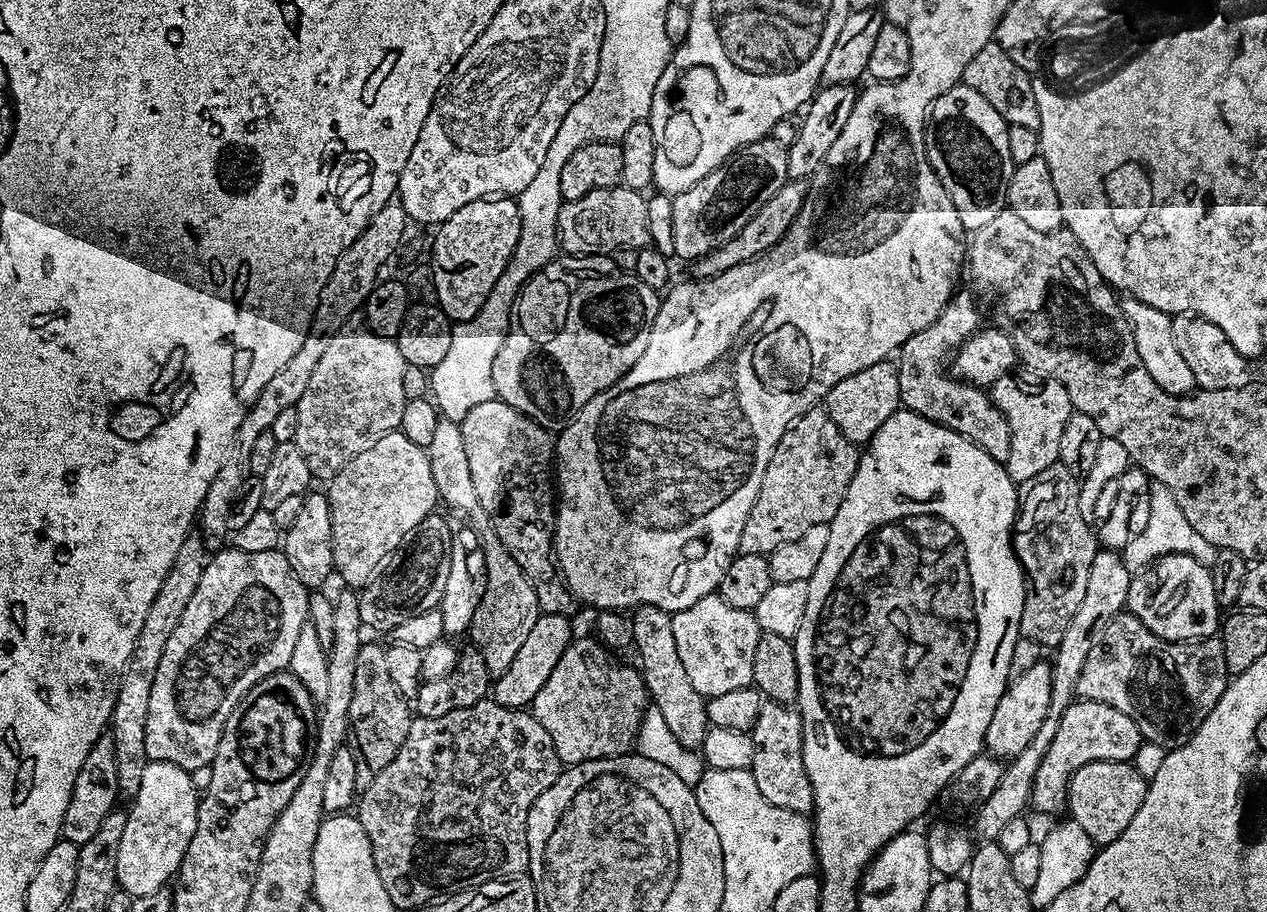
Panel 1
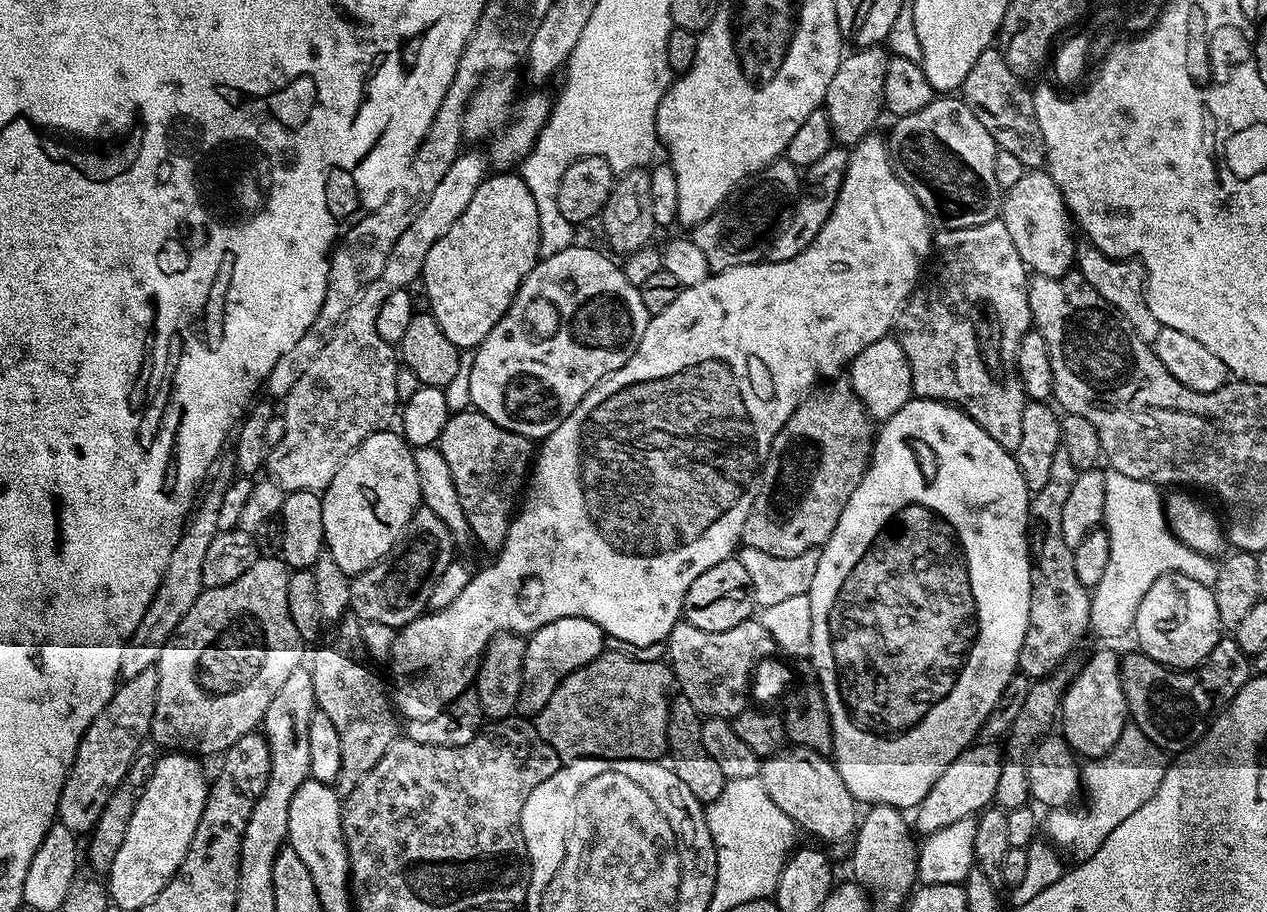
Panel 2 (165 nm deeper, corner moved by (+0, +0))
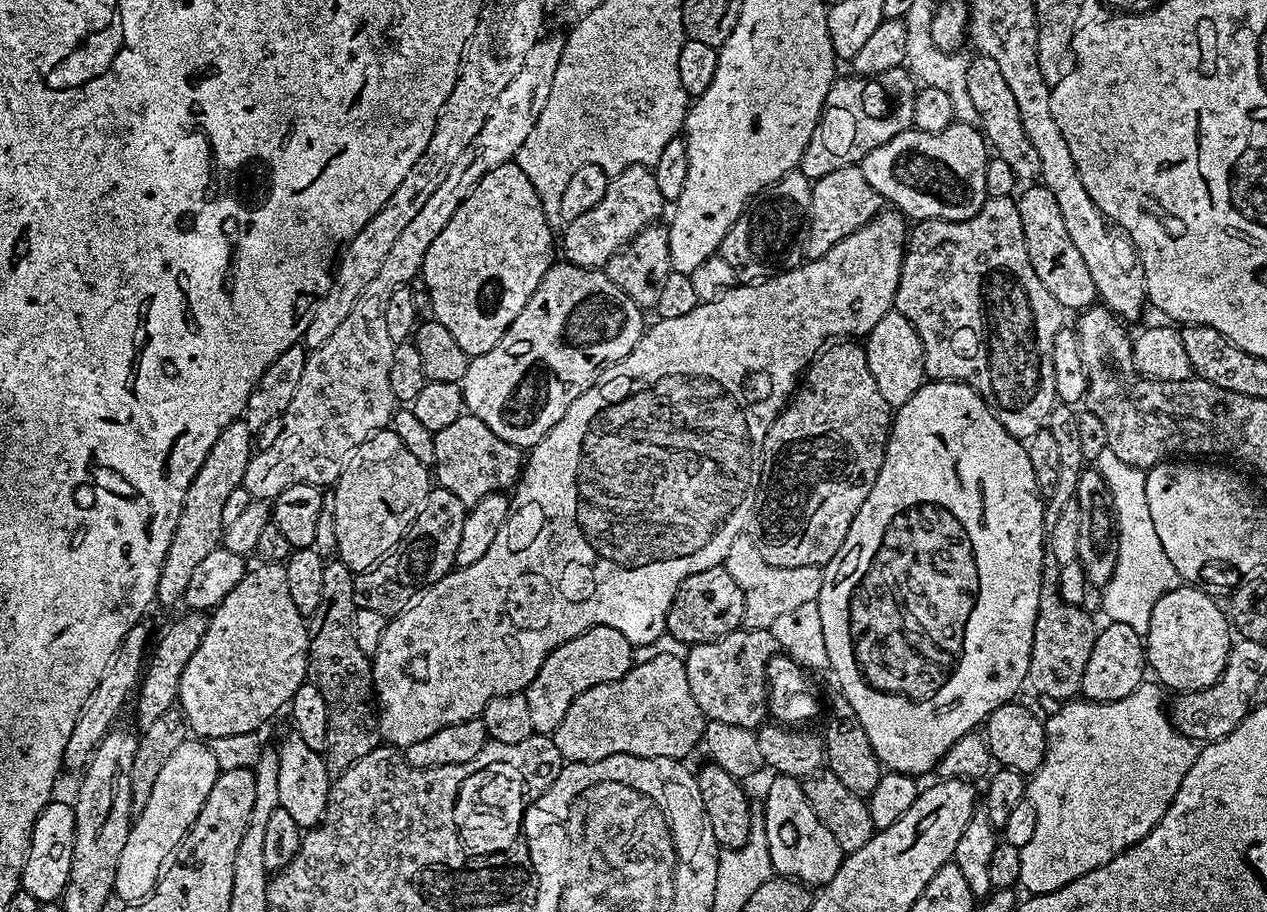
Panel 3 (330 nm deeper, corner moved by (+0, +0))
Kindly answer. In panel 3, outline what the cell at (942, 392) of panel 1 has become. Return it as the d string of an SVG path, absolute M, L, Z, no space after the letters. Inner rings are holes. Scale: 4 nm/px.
M993 196L985 200L982 210L978 210L978 214L974 214L974 218L915 221L906 232L904 257L902 258L900 277L896 287L894 308L895 311L904 315L906 322L910 322L914 326L914 330L922 342L924 374L929 381L970 386L973 392L980 395L980 400L986 402L988 411L996 419L996 423L1002 425L1004 431L1009 432L1014 440L1027 442L1034 433L1045 427L1048 413L1052 411L1056 400L1056 387L1052 377L1051 363L1046 359L1045 353L1044 356L1040 353L1040 344L1036 341L1036 332L1045 332L1045 334L1059 332L1065 323L1066 312L1060 307L1060 303L1056 301L1054 294L1050 294L1050 290L1046 290L1046 286L1042 286L1042 282L1038 282L1038 274L1034 274L1034 266L1030 266L1018 206L1012 196Z

